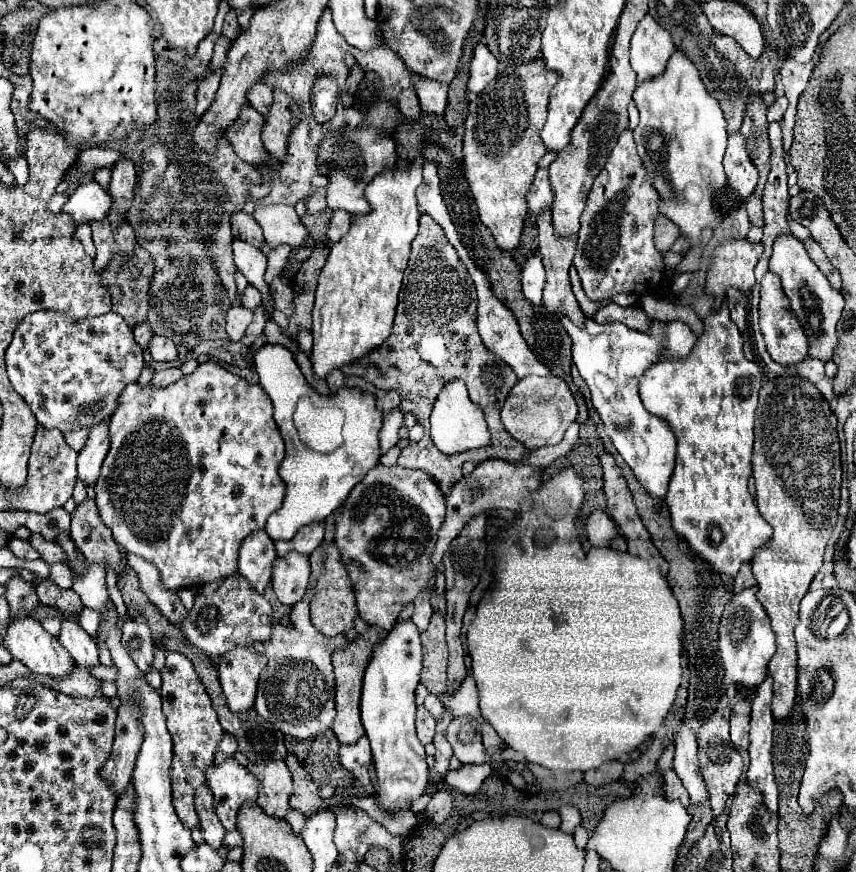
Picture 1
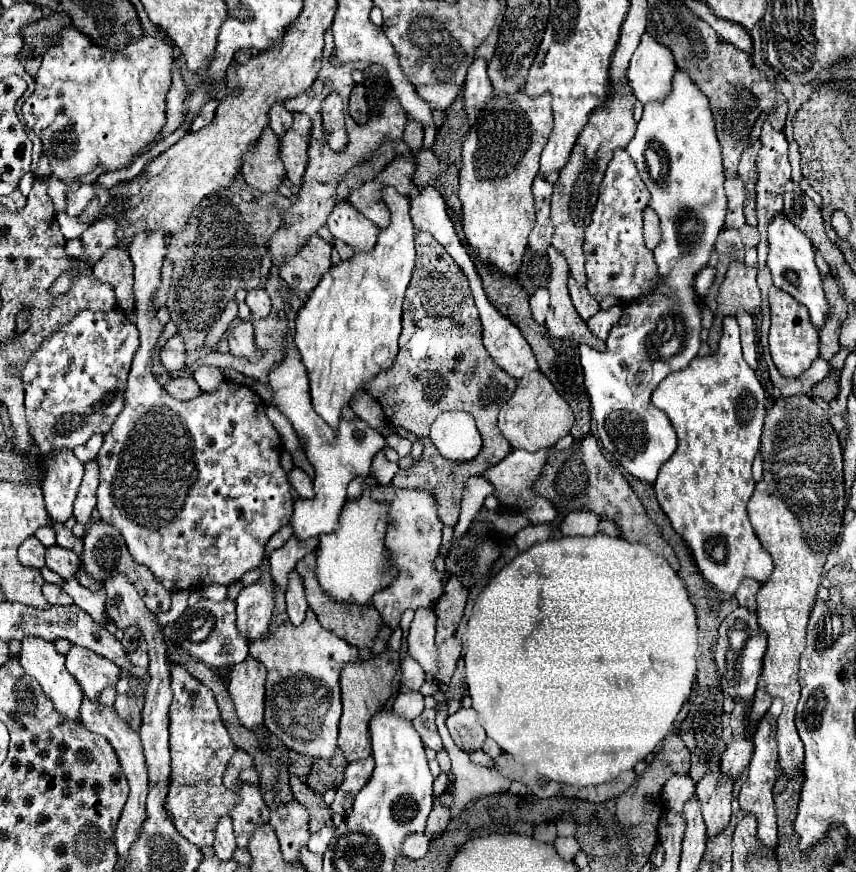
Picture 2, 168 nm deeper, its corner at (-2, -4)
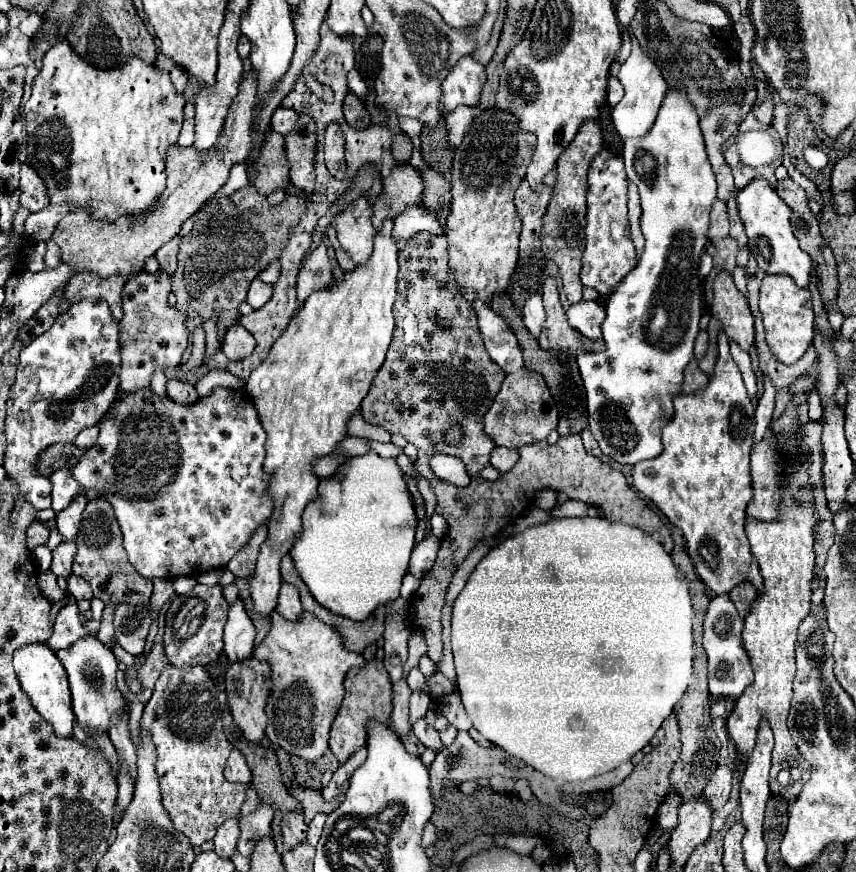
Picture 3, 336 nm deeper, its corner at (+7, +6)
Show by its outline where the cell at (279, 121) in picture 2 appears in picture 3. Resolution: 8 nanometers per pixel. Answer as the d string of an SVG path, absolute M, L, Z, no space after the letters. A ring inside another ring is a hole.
M278 106L272 114L272 130L276 130L278 134L284 136L292 130L292 126L296 124L296 118L298 118L298 112L284 108L284 106Z

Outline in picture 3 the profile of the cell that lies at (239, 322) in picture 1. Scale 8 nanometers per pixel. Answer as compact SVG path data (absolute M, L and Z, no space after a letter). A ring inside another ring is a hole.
M234 324L232 328L228 328L228 332L224 334L224 340L222 340L222 352L230 360L244 360L246 356L252 354L254 346L256 346L256 342L254 342L252 334L240 324Z

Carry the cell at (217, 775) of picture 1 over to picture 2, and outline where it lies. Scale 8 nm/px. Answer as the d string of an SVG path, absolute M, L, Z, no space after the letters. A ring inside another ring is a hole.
M241 784L237 794L239 794L239 804L229 812L229 816L233 818L237 846L247 848L255 826L269 822L269 808L257 786Z

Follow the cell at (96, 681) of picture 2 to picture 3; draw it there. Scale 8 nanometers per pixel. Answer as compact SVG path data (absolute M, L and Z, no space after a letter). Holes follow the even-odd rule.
M84 638L84 640L72 644L66 650L58 650L56 656L58 656L58 660L62 662L62 666L68 672L70 690L72 690L72 706L74 706L76 720L82 726L86 726L88 732L92 732L92 734L96 734L98 730L108 732L110 718L114 716L114 712L124 708L124 698L122 698L122 694L116 688L116 666L118 666L118 660L114 658L112 650L106 648L96 638ZM94 716L100 716L100 722Z

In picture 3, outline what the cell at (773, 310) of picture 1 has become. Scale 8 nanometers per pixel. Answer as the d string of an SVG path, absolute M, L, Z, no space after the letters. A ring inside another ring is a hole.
M764 276L760 286L760 312L764 316L766 342L774 358L782 364L794 364L806 348L812 344L814 336L814 312L810 304L810 292L806 288L798 288L788 276Z

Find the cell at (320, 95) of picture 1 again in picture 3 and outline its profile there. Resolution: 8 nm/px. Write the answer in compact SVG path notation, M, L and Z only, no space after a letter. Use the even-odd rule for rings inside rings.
M330 122L324 132L324 160L326 168L332 176L344 178L346 162L344 162L344 134L338 122Z

